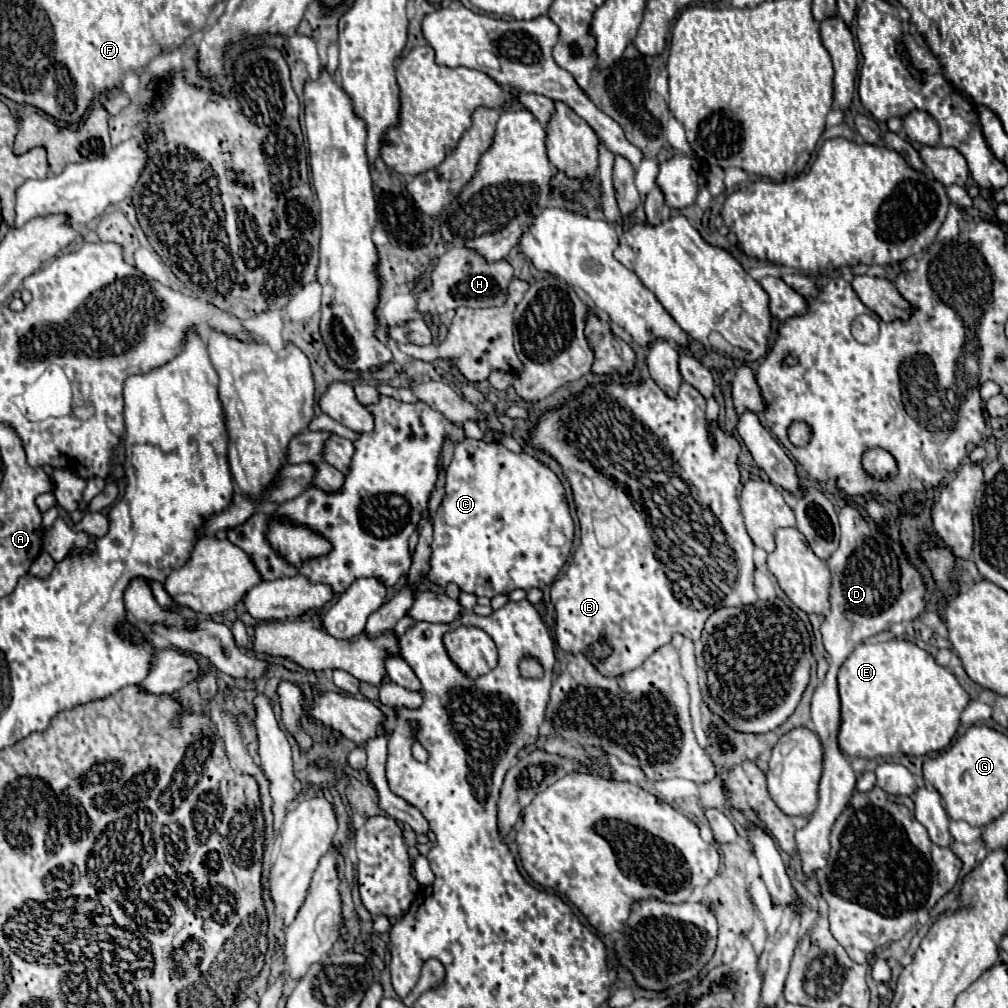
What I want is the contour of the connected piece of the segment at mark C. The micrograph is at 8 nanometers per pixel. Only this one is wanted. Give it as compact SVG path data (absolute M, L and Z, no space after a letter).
M461 439L455 445L455 455L453 461L447 469L447 479L445 479L445 497L443 503L437 509L437 515L433 519L433 543L431 543L431 557L429 557L429 571L425 573L425 577L439 587L445 587L447 583L457 583L459 589L463 593L473 593L477 597L495 597L495 595L509 595L515 589L545 589L547 585L553 583L553 579L557 577L557 573L563 569L569 553L571 553L571 543L573 543L573 519L569 513L569 505L565 499L565 489L561 485L561 481L557 479L557 475L545 467L543 463L539 463L533 455L529 453L513 453L507 447L503 447L501 443L485 443L485 441L477 441L477 439Z

